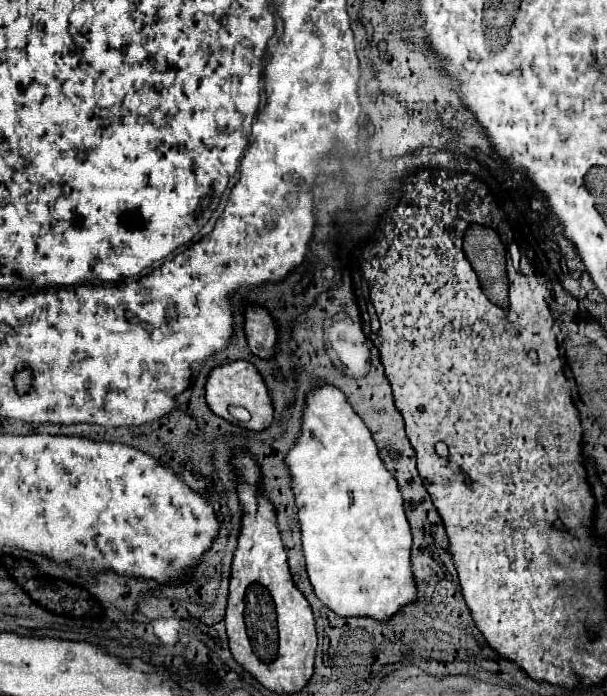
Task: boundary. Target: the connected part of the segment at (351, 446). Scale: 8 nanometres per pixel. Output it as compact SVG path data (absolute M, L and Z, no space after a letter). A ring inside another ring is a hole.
M321 381L305 395L301 417L301 435L285 453L285 465L291 475L291 491L299 509L299 525L307 575L315 595L337 615L363 615L387 621L399 607L415 601L415 583L411 573L411 529L405 519L403 499L393 475L379 459L371 431L351 409L347 397L335 385Z

